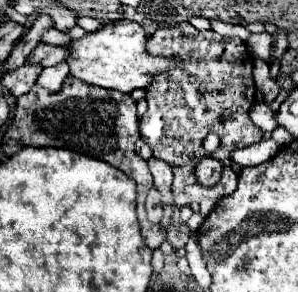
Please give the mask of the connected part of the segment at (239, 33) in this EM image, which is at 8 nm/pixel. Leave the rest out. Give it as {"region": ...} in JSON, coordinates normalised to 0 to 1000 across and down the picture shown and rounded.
{"region":[[[715,68],[715,75],[708,75],[708,96],[715,96],[721,110],[735,110],[742,123],[762,123],[762,130],[802,130],[802,137],[815,137],[815,151],[829,151],[829,130],[836,130],[836,116],[842,116],[822,89],[748,82],[748,75],[735,75],[735,68]]]}

